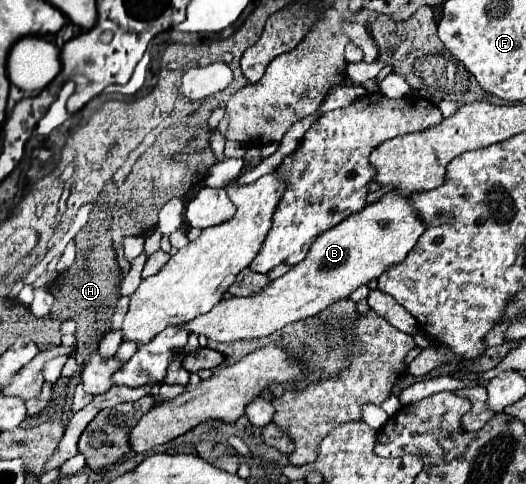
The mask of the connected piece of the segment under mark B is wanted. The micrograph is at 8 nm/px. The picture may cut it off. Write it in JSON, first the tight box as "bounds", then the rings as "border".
{"bounds":[184,194,426,342],"border":[[[384,194],[376,204],[348,216],[338,226],[326,230],[312,242],[304,262],[292,266],[284,276],[272,280],[254,296],[232,296],[220,300],[208,314],[184,324],[190,334],[204,334],[216,342],[234,342],[242,338],[262,338],[284,328],[290,322],[316,316],[330,304],[348,298],[358,286],[378,280],[384,270],[400,264],[414,248],[426,224],[416,216],[410,200],[402,194]]]}

